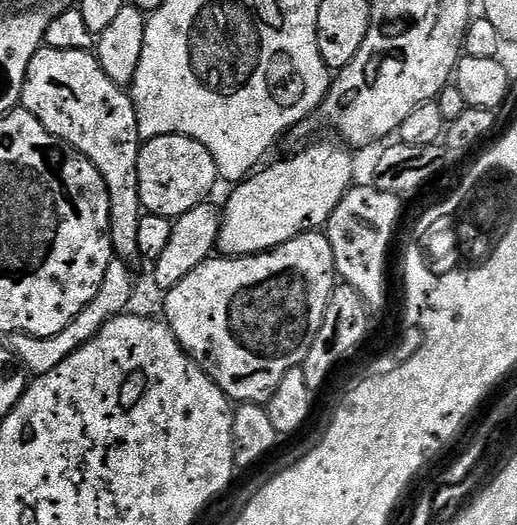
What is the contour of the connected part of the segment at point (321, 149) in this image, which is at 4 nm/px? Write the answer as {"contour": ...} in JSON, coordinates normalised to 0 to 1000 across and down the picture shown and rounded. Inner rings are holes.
{"contour":[[[619,269],[613,276],[596,276],[582,291],[573,291],[551,307],[534,307],[528,314],[513,312],[501,326],[489,328],[462,347],[451,358],[456,362],[443,371],[441,385],[429,390],[420,476],[437,490],[518,482],[530,470],[576,448],[625,438],[634,427],[646,394],[654,394],[654,387],[685,350],[679,299],[683,293],[663,274],[644,269]]]}

